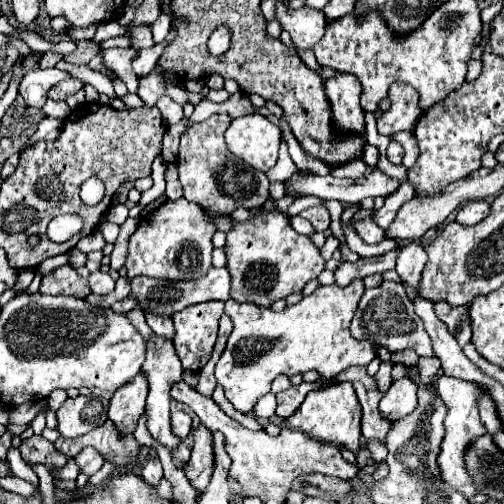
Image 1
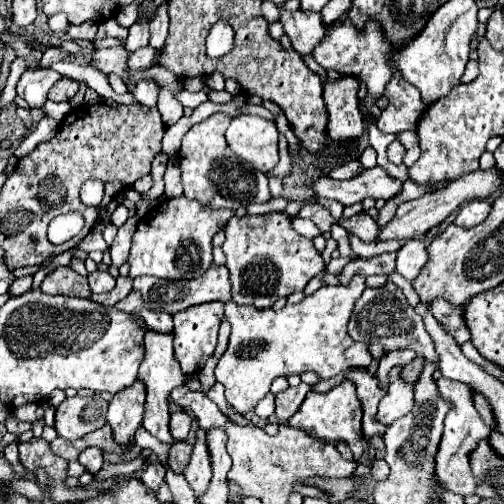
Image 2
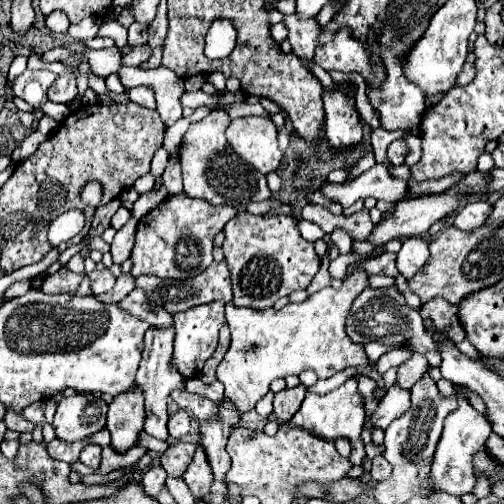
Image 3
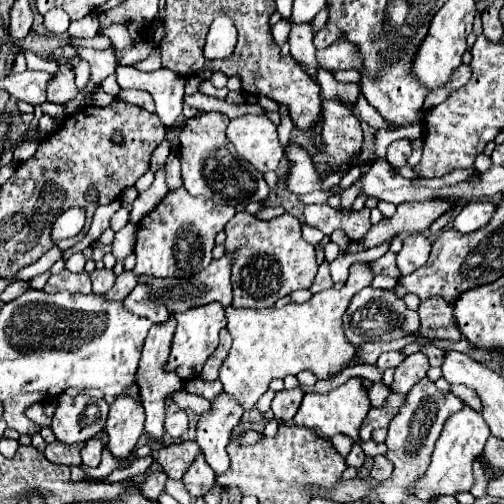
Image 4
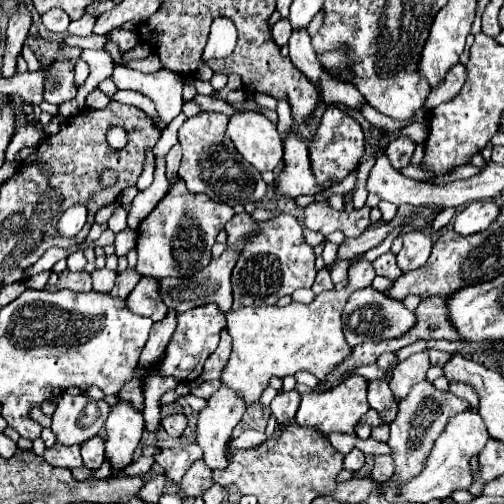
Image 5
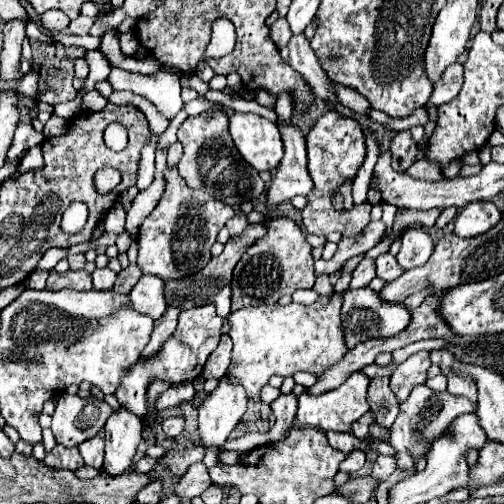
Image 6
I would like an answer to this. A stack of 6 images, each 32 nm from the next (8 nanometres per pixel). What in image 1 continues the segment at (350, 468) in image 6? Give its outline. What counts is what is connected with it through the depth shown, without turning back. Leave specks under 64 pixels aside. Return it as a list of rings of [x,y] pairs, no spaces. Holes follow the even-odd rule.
[[[350,382],[342,384],[332,384],[324,390],[314,390],[306,396],[306,400],[300,404],[300,408],[288,416],[286,420],[288,428],[296,428],[304,432],[306,436],[312,436],[314,440],[326,440],[332,442],[334,446],[344,446],[352,452],[356,452],[362,444],[362,434],[360,434],[360,404],[356,398],[356,392]]]

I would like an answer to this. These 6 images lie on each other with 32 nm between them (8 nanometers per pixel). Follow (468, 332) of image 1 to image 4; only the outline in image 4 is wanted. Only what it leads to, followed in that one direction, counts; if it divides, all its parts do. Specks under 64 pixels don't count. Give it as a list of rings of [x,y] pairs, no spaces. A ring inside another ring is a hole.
[[[434,296],[426,300],[418,308],[420,314],[420,334],[428,338],[442,338],[450,342],[460,342],[462,332],[454,322],[454,306],[444,298]]]

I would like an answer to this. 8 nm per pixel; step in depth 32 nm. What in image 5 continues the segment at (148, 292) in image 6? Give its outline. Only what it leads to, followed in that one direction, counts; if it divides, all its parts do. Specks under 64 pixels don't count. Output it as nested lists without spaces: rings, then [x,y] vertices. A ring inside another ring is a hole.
[[[142,278],[136,288],[128,294],[126,298],[126,304],[132,312],[136,314],[142,314],[142,316],[148,316],[152,318],[154,322],[160,322],[164,320],[164,314],[168,314],[168,308],[166,304],[156,296],[156,286],[158,286],[158,280],[156,278]]]

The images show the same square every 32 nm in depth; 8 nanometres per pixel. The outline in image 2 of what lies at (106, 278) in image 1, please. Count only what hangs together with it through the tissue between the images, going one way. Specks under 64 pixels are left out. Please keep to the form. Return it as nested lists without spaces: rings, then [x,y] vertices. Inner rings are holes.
[[[96,270],[88,276],[88,282],[90,282],[90,290],[92,294],[104,294],[104,292],[110,292],[116,284],[116,280],[108,274],[108,272],[102,272],[102,270]]]

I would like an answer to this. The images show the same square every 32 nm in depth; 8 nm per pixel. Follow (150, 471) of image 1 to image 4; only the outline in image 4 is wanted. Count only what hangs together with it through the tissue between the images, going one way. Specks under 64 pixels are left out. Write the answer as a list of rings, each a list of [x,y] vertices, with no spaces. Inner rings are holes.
[[[152,470],[146,474],[144,482],[142,482],[142,494],[150,500],[156,500],[160,496],[160,492],[164,490],[164,482],[166,482],[166,472],[164,470]]]

